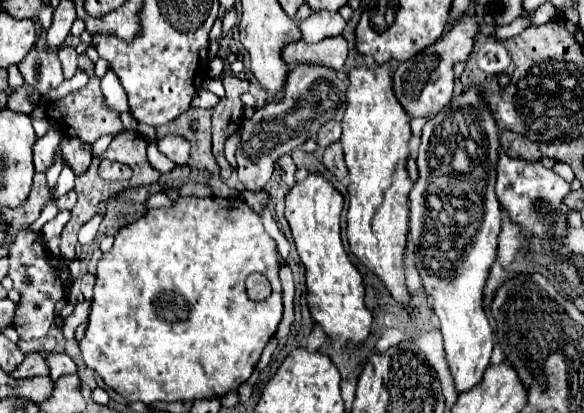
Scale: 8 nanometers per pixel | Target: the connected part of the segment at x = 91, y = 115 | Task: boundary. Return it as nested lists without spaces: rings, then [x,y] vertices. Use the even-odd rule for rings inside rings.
[[[80,54],[78,56],[78,68],[88,74],[88,78],[90,78],[88,84],[82,90],[66,96],[62,100],[50,102],[50,106],[46,108],[46,118],[54,124],[54,128],[58,132],[62,132],[66,136],[76,136],[76,138],[80,138],[84,142],[96,142],[104,134],[112,134],[112,136],[120,134],[124,130],[122,120],[104,102],[104,94],[100,90],[100,78],[94,74],[94,62],[86,54]]]

